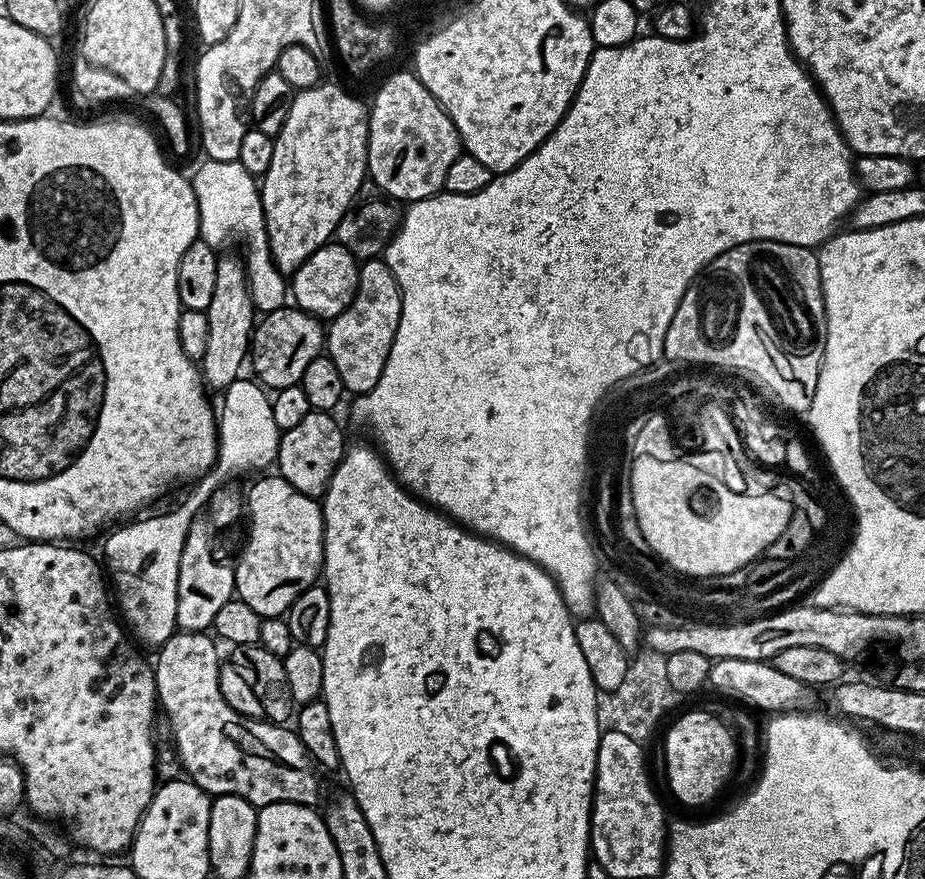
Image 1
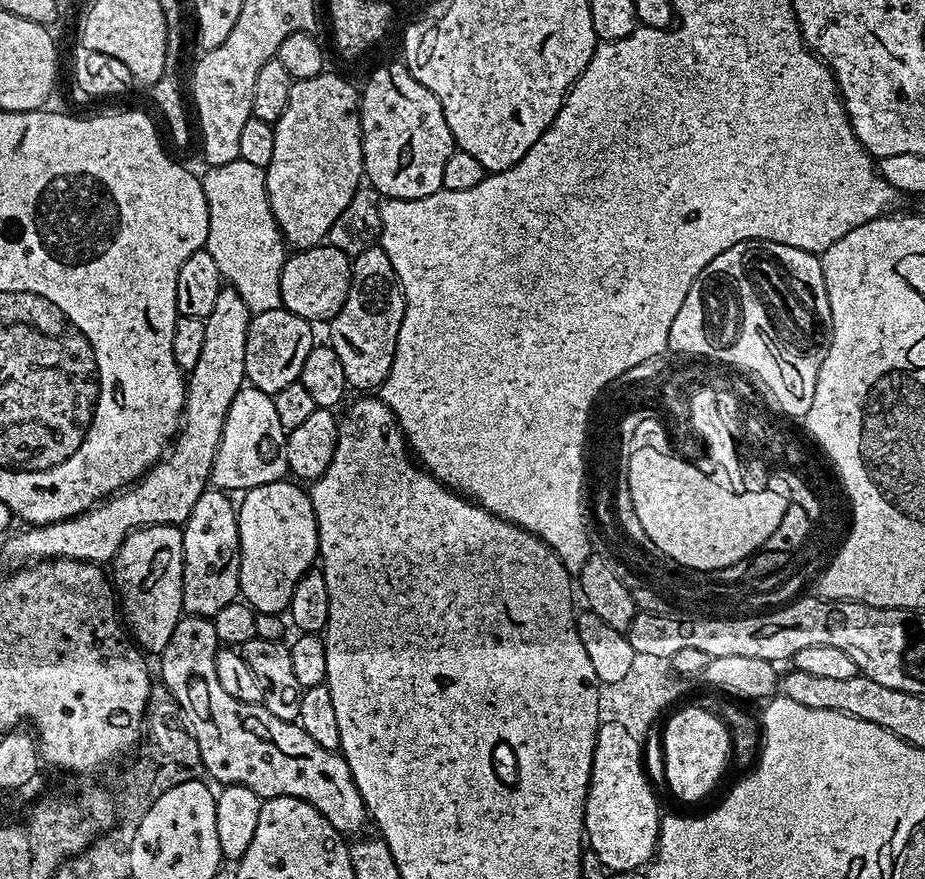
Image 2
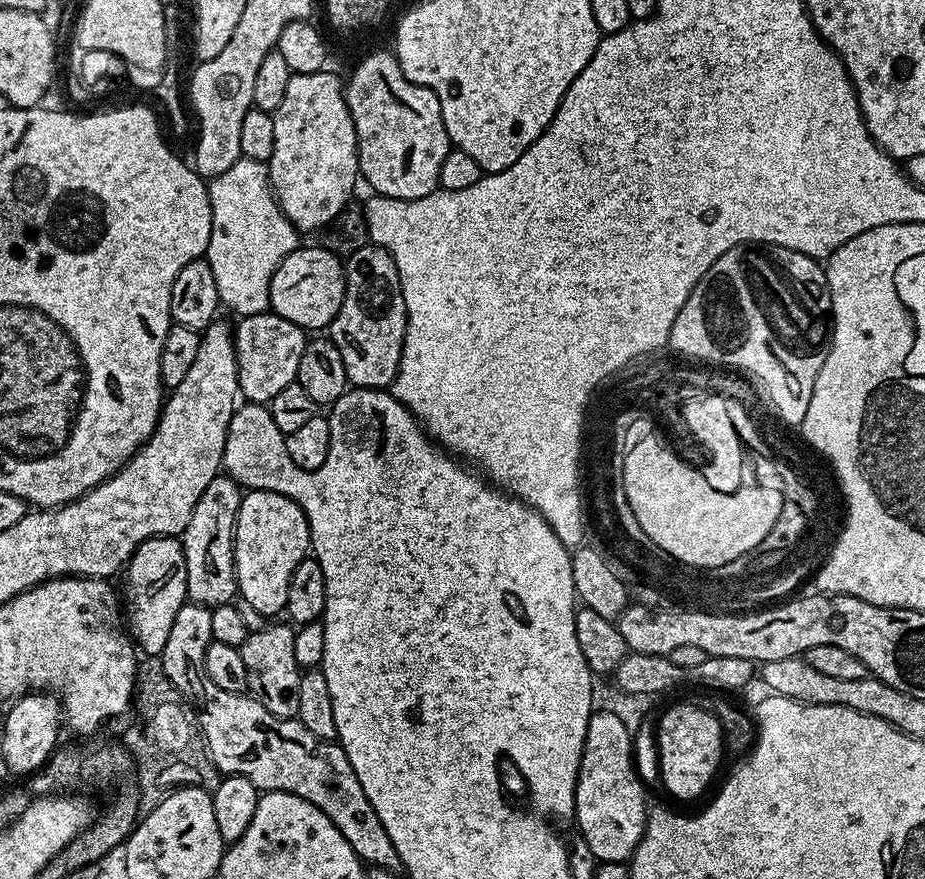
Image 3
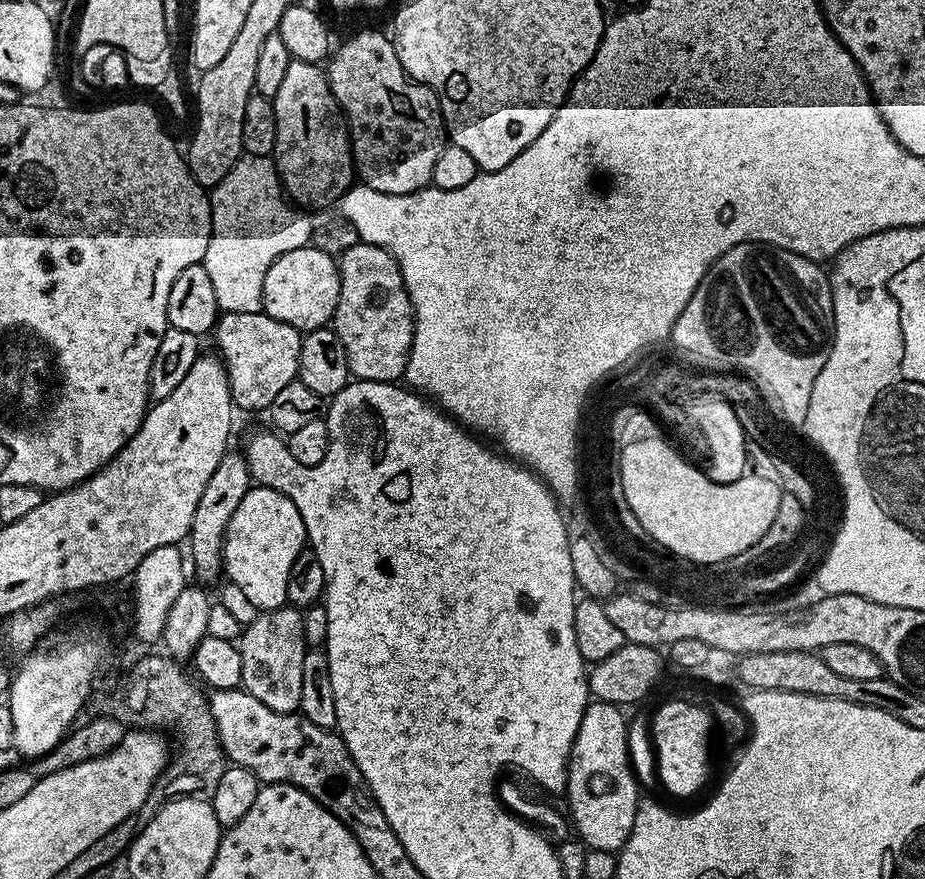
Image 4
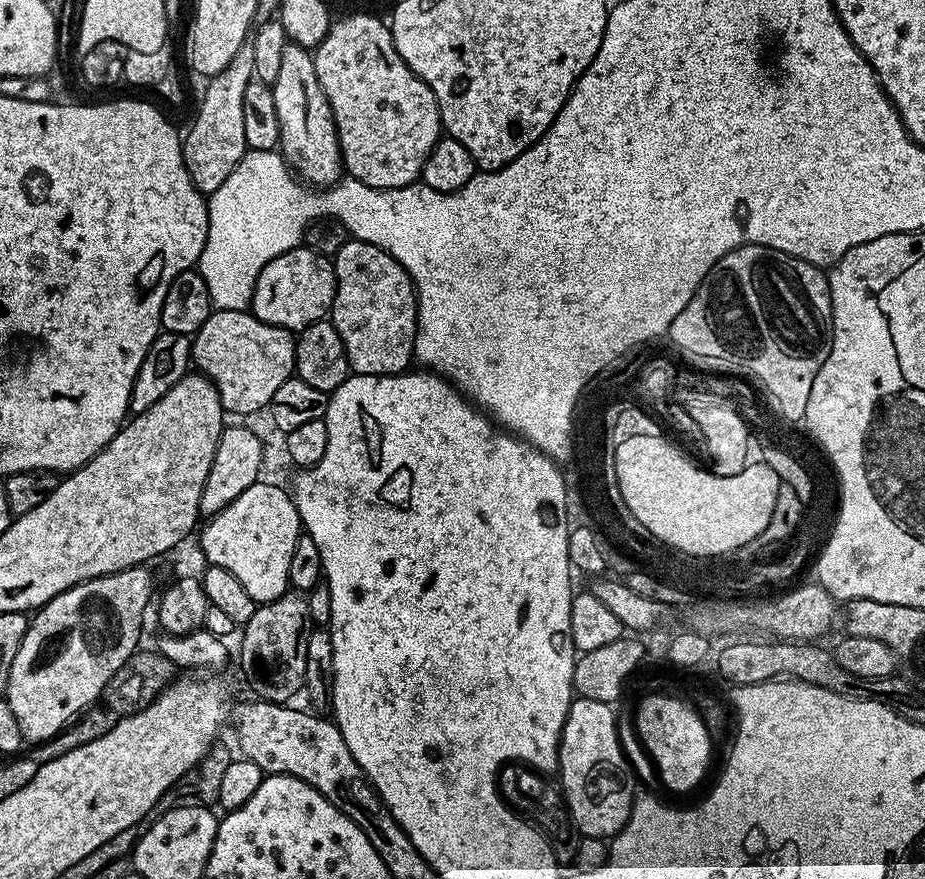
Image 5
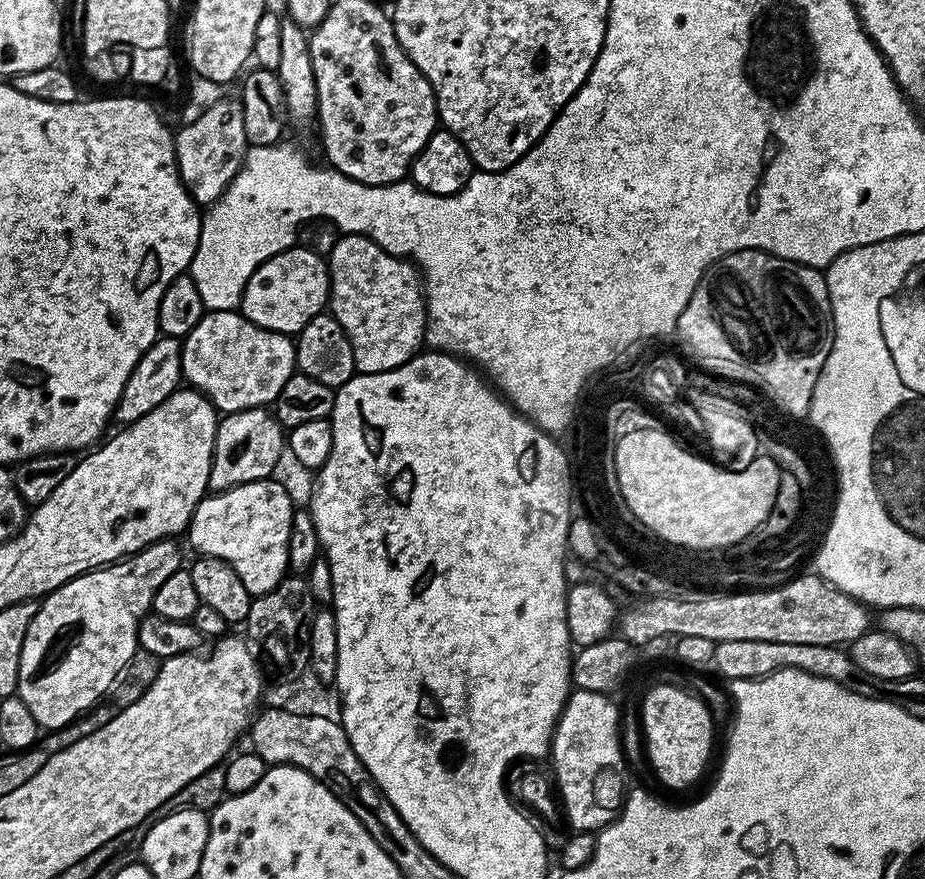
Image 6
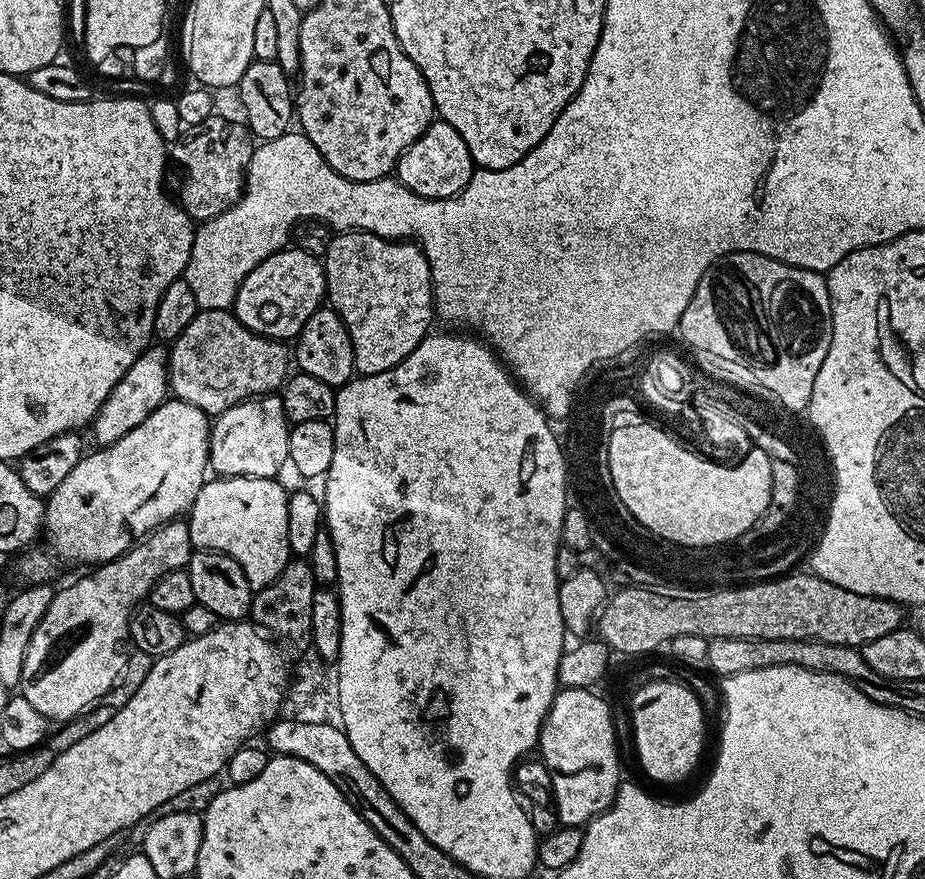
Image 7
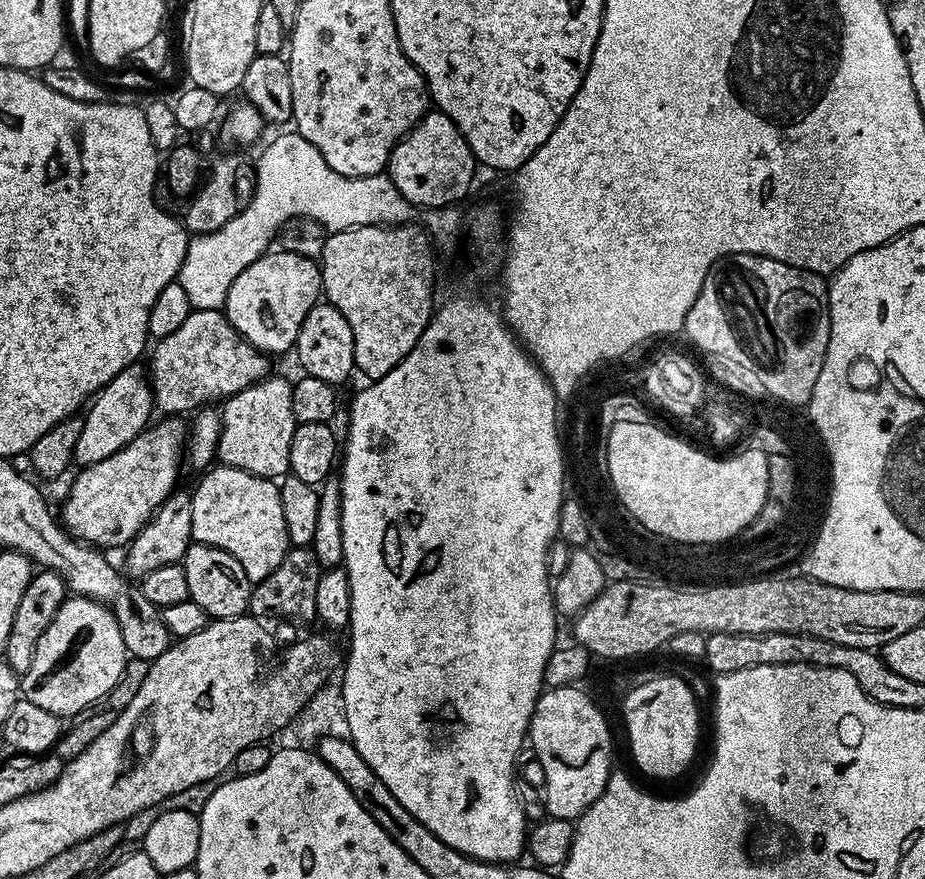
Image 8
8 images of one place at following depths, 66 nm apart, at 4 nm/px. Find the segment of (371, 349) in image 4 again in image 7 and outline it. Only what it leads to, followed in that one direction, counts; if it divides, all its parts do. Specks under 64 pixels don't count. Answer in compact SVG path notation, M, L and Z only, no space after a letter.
M344 230L333 235L322 263L328 283L326 300L342 318L350 334L355 371L360 376L373 376L397 368L429 335L431 328L428 327L434 321L432 275L426 254L420 245L407 240L387 240L375 236L373 232Z

